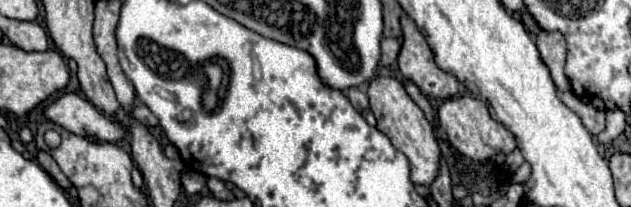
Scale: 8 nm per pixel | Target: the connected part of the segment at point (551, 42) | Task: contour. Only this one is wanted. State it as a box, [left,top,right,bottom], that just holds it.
[535,30,571,92]

